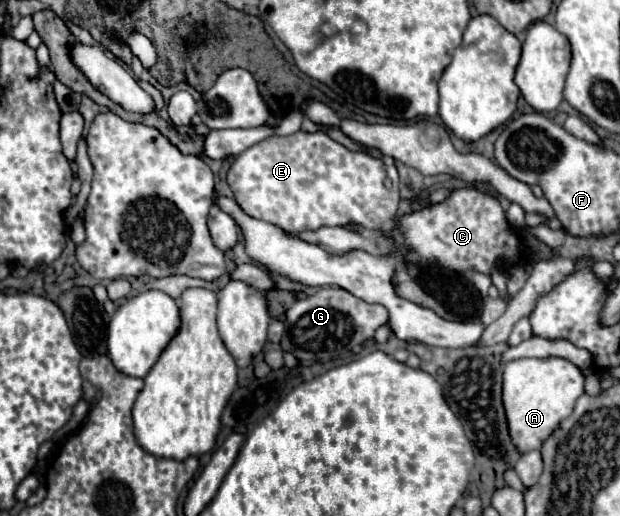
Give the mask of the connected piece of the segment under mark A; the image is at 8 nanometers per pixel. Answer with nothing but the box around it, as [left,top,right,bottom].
[502,359,584,453]

